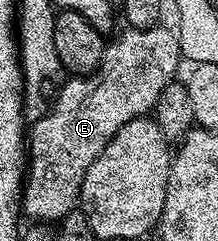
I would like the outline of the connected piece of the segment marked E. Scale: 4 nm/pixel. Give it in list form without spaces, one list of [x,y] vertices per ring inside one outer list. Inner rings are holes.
[[[166,25],[136,29],[126,27],[113,36],[112,42],[102,55],[100,65],[91,75],[70,77],[57,88],[52,99],[52,106],[46,114],[33,120],[28,131],[28,166],[24,171],[24,186],[20,211],[30,221],[60,221],[69,211],[79,206],[84,185],[84,173],[88,173],[88,165],[100,157],[104,145],[128,121],[149,116],[156,105],[156,97],[178,74],[178,64],[183,58],[182,48],[178,46],[178,36]]]

